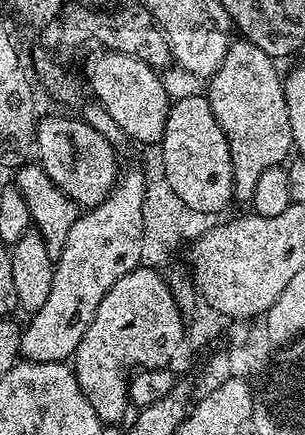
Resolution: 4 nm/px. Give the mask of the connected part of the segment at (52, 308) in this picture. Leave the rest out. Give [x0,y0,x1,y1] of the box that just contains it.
[18,169,148,362]

